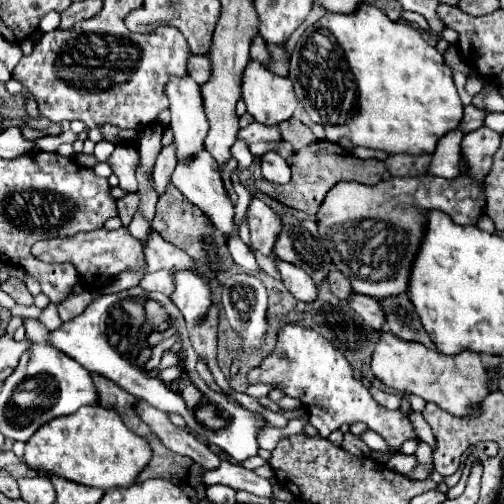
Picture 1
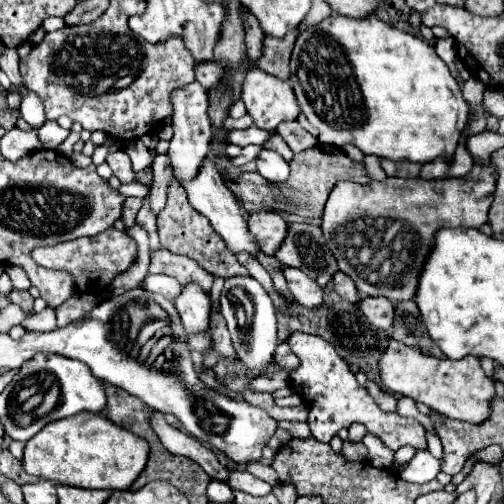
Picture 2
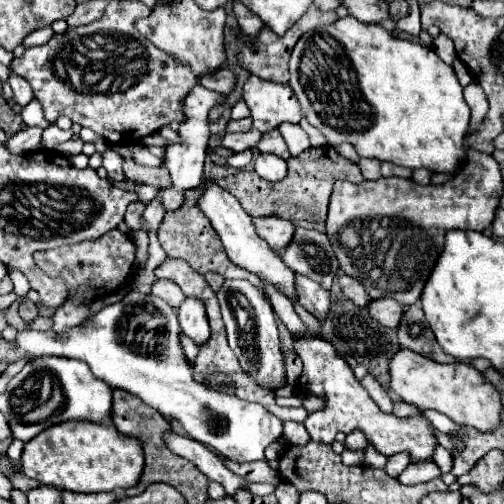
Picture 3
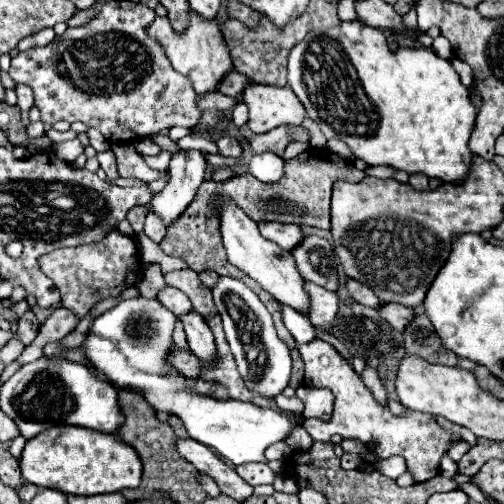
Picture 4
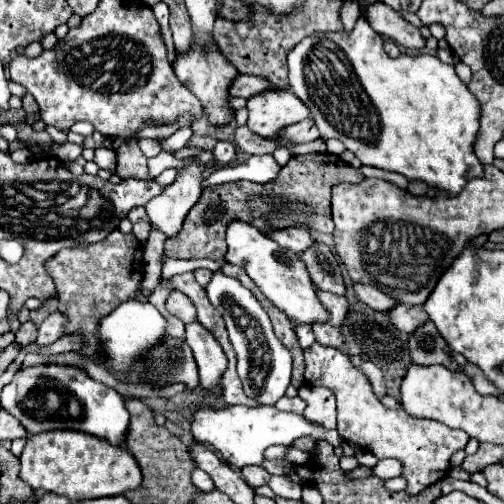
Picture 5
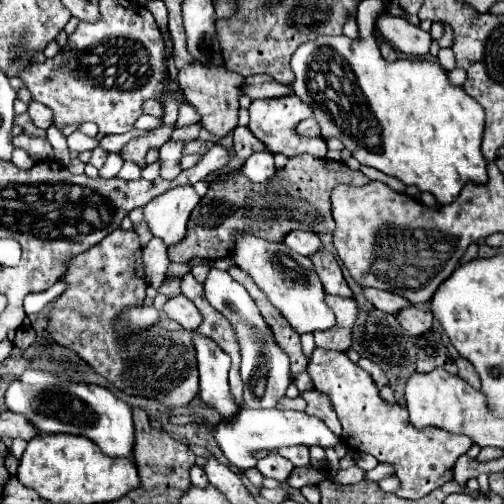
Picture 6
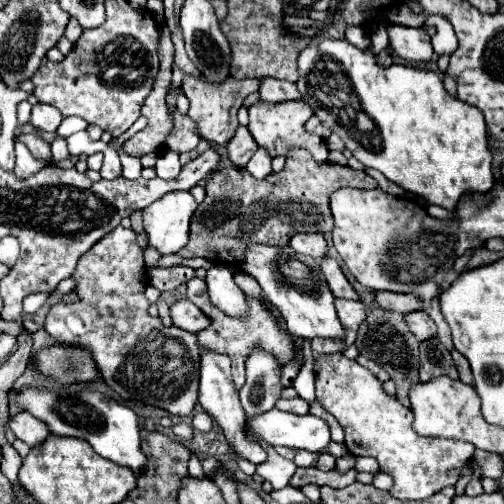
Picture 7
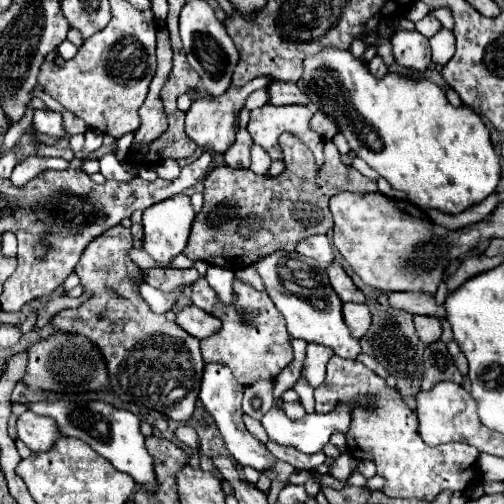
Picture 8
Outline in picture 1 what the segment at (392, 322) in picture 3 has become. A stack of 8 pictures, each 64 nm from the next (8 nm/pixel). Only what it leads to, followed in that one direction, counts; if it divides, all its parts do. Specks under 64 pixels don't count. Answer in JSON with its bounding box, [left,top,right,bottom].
[348,294,384,330]

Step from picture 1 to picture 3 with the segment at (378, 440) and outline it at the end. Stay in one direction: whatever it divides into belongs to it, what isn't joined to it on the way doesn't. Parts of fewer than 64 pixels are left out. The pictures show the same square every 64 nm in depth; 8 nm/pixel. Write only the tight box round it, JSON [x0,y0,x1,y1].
[364,442,388,468]

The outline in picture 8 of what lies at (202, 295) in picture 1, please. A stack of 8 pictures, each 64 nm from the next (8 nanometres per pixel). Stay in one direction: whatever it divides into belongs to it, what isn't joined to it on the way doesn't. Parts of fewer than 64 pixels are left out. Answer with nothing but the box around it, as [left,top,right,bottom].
[200,362,274,472]

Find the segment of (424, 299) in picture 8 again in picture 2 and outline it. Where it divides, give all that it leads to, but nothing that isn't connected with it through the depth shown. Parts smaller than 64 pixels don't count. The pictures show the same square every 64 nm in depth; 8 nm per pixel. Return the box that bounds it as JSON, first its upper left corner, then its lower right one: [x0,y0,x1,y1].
[332,272,360,304]

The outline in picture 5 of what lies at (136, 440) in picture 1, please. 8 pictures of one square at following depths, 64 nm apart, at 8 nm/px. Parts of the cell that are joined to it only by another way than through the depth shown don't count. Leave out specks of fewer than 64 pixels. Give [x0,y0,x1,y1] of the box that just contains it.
[20,430,142,502]

